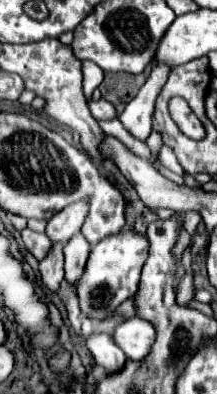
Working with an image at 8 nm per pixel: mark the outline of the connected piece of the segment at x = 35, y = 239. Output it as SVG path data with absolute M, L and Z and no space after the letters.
M23 229L23 231L21 231L21 237L23 237L23 243L25 243L27 251L29 251L37 261L45 259L45 253L49 253L49 249L51 249L49 237L45 237L43 233L35 233L35 231L31 231L31 229Z

